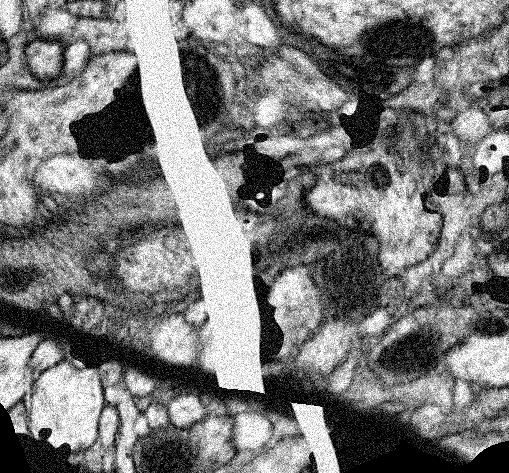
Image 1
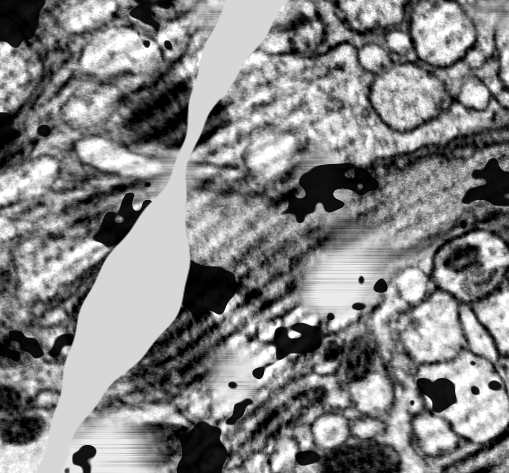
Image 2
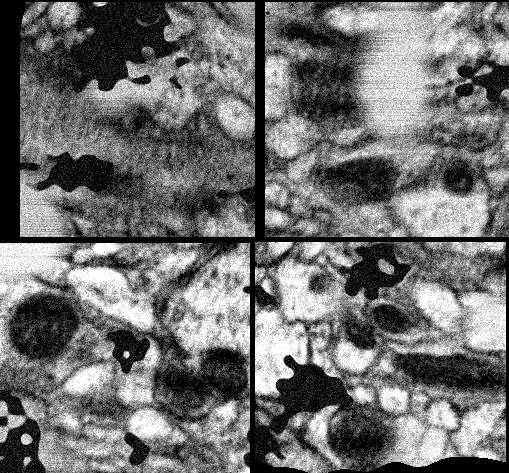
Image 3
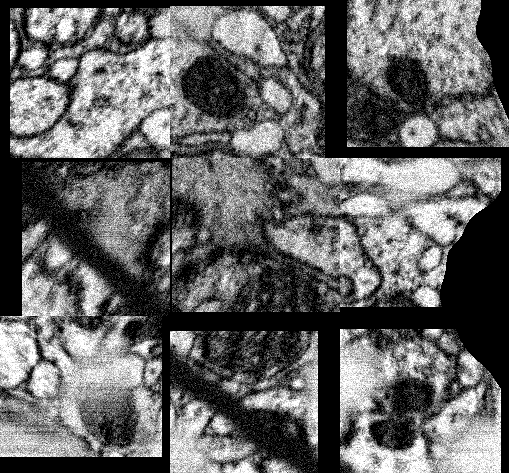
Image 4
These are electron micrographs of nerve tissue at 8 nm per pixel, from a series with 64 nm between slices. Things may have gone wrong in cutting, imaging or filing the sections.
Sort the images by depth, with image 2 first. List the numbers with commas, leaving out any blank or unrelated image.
2, 4, 3, 1

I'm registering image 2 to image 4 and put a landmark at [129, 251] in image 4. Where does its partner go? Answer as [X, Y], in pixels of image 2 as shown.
[311, 257]

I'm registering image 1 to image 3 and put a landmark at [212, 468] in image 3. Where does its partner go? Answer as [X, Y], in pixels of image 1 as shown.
[427, 134]

